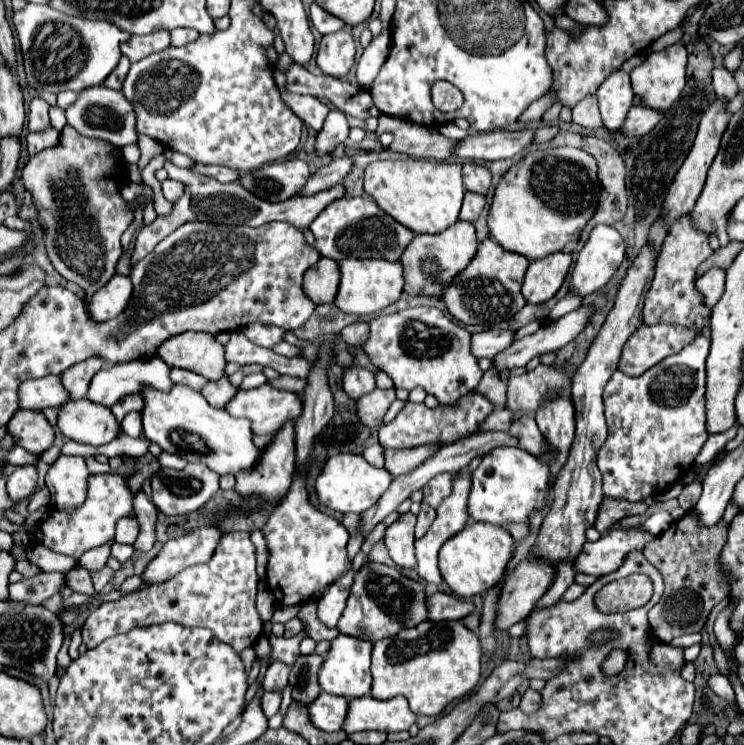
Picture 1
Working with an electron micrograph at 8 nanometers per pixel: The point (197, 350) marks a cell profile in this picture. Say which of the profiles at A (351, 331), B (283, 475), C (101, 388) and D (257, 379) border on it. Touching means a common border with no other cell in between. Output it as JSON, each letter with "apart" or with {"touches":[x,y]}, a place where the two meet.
{"A":"apart","B":"apart","C":{"touches":[163,360]},"D":"apart"}

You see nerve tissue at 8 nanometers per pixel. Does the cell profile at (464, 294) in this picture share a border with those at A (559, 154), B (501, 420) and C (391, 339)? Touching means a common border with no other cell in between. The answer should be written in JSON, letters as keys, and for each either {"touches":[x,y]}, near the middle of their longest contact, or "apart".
{"A":{"touches":[508,250]},"B":"apart","C":{"touches":[453,318]}}

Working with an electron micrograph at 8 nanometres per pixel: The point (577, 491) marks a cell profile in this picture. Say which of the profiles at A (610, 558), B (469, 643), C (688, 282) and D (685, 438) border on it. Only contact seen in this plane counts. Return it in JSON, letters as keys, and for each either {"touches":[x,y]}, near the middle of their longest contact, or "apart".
{"A":{"touches":[579,553]},"B":"apart","C":{"touches":[648,289]},"D":{"touches":[606,436]}}

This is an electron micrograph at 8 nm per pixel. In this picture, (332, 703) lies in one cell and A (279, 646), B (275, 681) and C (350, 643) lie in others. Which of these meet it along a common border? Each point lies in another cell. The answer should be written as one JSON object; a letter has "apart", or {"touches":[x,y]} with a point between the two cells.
{"A":"apart","B":"apart","C":{"touches":[336,694]}}

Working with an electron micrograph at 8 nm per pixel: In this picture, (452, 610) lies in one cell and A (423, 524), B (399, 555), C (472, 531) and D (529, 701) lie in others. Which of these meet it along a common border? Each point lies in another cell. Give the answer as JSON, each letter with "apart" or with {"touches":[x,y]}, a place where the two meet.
{"A":"apart","B":"apart","C":{"touches":[460,596]},"D":"apart"}

